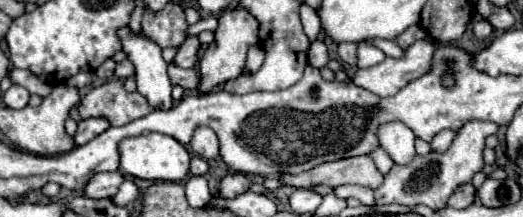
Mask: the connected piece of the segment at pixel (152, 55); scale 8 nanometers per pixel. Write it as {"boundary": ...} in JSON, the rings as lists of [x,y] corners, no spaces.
{"boundary":[[[120,27],[116,35],[122,41],[122,51],[136,69],[138,91],[152,107],[170,109],[174,105],[170,95],[172,83],[166,75],[166,61],[160,55],[160,47],[140,33],[134,33],[130,27]]]}

